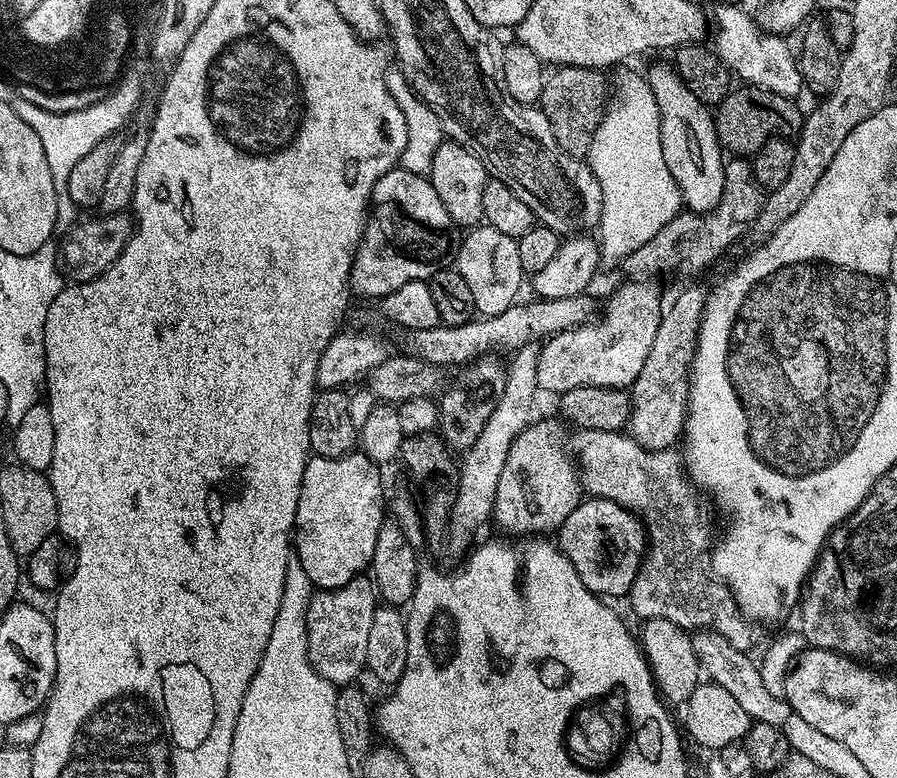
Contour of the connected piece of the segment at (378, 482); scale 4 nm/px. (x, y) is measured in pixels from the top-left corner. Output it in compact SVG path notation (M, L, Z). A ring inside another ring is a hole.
M359 450L347 452L338 458L313 455L306 462L296 503L294 555L302 562L302 570L306 570L313 589L327 590L346 586L346 582L361 575L371 565L374 542L378 542L378 530L386 519L384 480L380 472L381 465L374 463L365 452Z

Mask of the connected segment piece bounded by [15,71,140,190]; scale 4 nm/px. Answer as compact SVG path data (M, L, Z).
M127 72L119 77L118 83L107 96L84 109L76 109L73 112L60 113L32 98L15 101L18 118L29 124L38 134L38 138L42 138L42 146L46 150L46 162L50 162L50 170L57 189L67 189L68 175L74 162L79 162L83 156L90 154L90 150L94 150L98 142L119 133L119 128L131 118L132 111L140 100L140 76L136 72Z

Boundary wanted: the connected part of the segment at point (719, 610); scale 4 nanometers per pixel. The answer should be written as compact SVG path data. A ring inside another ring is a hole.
M579 429L581 444L574 448L574 456L580 469L580 483L589 497L597 500L618 502L626 510L630 510L644 524L648 533L648 546L644 561L640 564L638 578L634 578L630 601L632 608L641 616L641 621L664 618L669 622L687 630L703 630L717 632L730 642L739 652L751 649L752 639L757 629L753 621L741 612L736 604L734 594L712 571L712 549L714 535L708 516L700 512L698 489L688 478L686 465L681 453L676 450L652 451L644 449L629 434L623 431L607 432L606 430Z

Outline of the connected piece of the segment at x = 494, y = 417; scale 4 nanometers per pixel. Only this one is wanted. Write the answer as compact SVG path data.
M533 342L511 353L506 367L506 390L502 390L502 398L498 398L498 406L494 406L494 414L490 414L490 422L486 422L486 430L478 434L478 442L463 453L459 461L460 485L456 491L456 501L452 507L452 517L448 520L447 551L463 557L473 547L477 539L476 531L492 520L492 507L496 501L498 478L502 475L502 466L506 466L506 454L510 454L510 446L522 430L533 423L532 407L538 397L538 358L541 345Z

